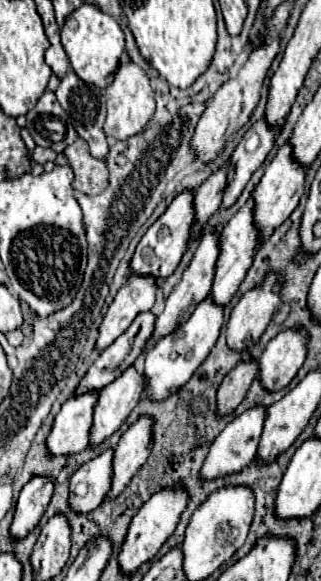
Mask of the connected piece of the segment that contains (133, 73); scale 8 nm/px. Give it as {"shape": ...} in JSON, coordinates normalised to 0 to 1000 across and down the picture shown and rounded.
{"shape":[[[389,105],[371,112],[352,143],[327,153],[327,167],[333,167],[327,232],[364,243],[383,243],[396,236],[414,236],[421,229],[439,229],[483,194],[483,160],[464,146],[464,133],[414,105]]]}

